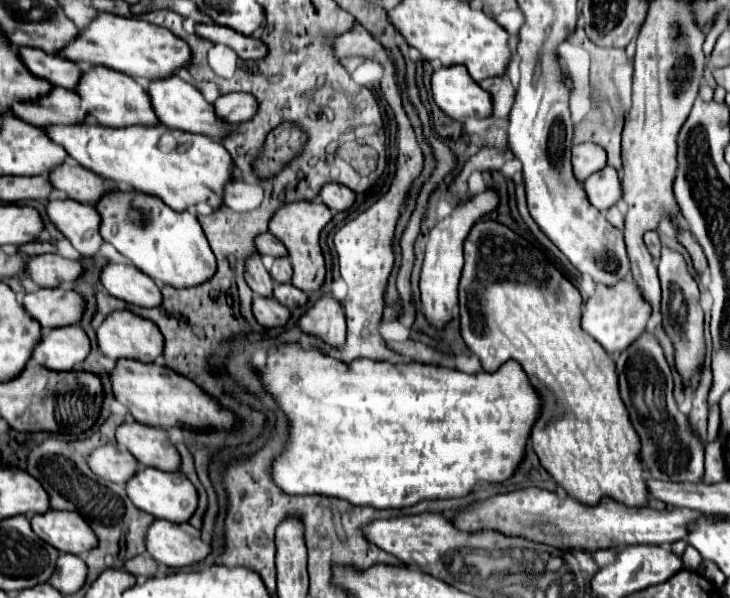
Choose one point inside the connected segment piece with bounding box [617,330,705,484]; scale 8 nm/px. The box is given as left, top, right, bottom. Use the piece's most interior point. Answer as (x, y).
(671, 451)

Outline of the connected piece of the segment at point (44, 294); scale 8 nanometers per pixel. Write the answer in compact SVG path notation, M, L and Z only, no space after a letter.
M41 288L23 296L23 308L43 330L51 330L75 324L81 318L83 300L71 288Z

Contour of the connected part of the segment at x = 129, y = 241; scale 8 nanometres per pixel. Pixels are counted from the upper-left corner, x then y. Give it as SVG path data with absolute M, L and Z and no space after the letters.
M113 188L97 202L101 216L101 236L111 242L125 258L157 284L171 284L175 288L197 286L213 276L215 256L207 244L203 228L189 210L175 212L161 198L141 192L127 192Z

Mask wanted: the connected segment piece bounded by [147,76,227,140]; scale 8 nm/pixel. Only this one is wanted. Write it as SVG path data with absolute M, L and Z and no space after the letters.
M169 76L169 78L157 78L155 82L151 80L147 86L147 94L151 100L151 106L155 110L155 116L161 124L169 126L169 128L177 128L177 130L187 130L187 132L195 132L195 134L209 134L215 140L221 140L227 134L227 128L221 124L221 120L213 114L213 104L209 104L203 94L193 86L183 82L177 76Z

